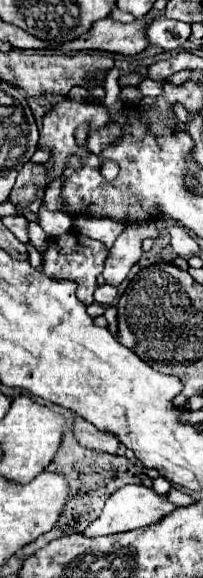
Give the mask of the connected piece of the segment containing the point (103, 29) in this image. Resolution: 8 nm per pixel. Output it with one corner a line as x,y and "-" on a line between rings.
105,18
93,24
93,28
77,38
75,42
63,44
57,48
57,52
79,52
79,50
101,50
111,54
123,54
123,56
135,56
141,54
147,46
147,26
151,20
135,20
131,24
121,24
117,20

